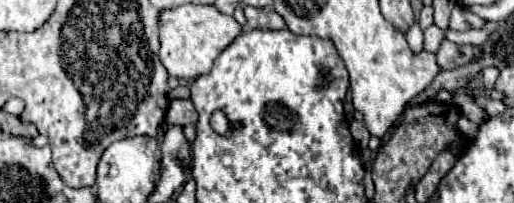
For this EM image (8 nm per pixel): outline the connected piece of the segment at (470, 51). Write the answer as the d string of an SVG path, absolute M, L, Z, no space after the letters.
M443 40L439 52L436 53L437 63L441 70L461 68L465 64L471 64L473 60L479 60L481 48L479 46L459 46L449 40Z

